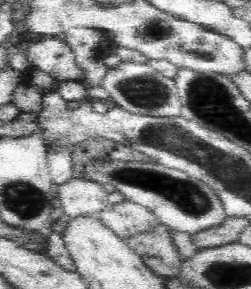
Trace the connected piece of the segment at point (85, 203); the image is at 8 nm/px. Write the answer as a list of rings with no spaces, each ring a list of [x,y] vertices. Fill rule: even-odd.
[[[71,179],[60,185],[57,203],[72,219],[99,216],[106,207],[108,193],[102,184],[87,179]]]

